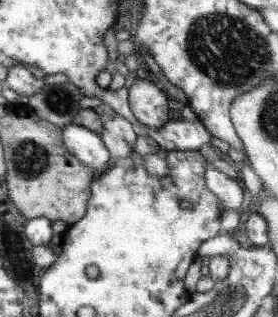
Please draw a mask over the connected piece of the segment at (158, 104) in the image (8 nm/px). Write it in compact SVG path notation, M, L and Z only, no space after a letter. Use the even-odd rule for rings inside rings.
M152 76L145 79L137 77L128 89L128 99L133 116L145 127L162 129L169 123L169 99L155 85Z

